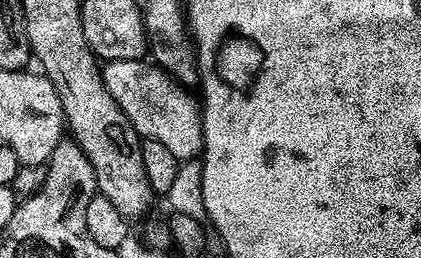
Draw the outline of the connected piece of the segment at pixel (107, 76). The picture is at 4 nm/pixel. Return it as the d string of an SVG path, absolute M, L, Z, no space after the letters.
M148 60L107 61L101 69L103 86L144 139L160 141L177 159L196 160L203 150L198 104L165 71Z

